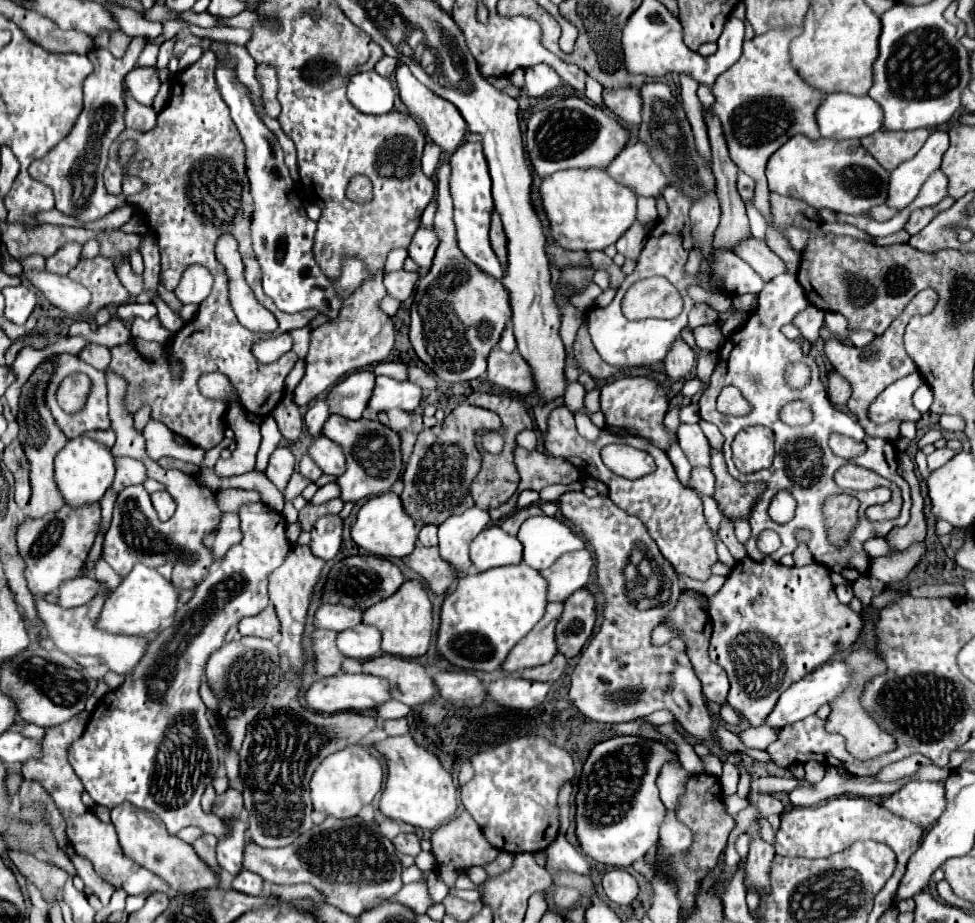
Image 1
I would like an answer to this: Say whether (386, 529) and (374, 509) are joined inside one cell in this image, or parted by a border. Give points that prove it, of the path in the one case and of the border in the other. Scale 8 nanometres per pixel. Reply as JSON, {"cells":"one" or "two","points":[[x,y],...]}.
{"cells":"one","points":[[378,520]]}

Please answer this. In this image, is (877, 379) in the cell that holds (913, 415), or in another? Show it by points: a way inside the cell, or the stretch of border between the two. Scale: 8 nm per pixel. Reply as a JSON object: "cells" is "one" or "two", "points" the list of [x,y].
{"cells":"two","points":[[901,424],[898,421],[890,421],[884,425],[875,424],[869,418],[868,411],[871,403],[890,384],[917,371]]}

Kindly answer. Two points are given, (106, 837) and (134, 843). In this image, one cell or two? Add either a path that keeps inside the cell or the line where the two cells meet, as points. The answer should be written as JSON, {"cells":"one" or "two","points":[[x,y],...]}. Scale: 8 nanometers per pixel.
{"cells":"two","points":[[111,823],[116,829],[118,842],[124,854],[144,866],[144,868],[160,876],[162,880],[167,881],[172,894]]}

